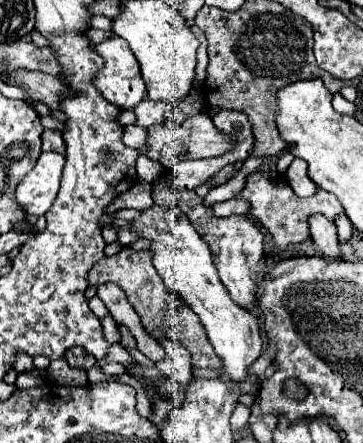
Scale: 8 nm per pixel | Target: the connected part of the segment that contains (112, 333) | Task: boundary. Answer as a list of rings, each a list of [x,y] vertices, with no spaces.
[[[104,316],[104,318],[100,318],[100,324],[102,324],[102,328],[104,328],[104,334],[106,334],[108,344],[118,342],[118,328],[116,328],[114,318],[112,318],[112,316]]]

